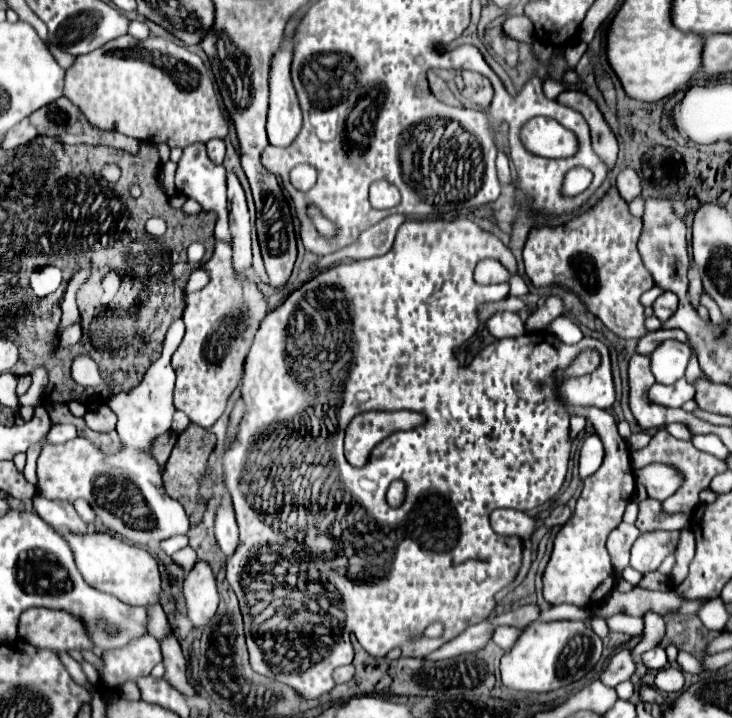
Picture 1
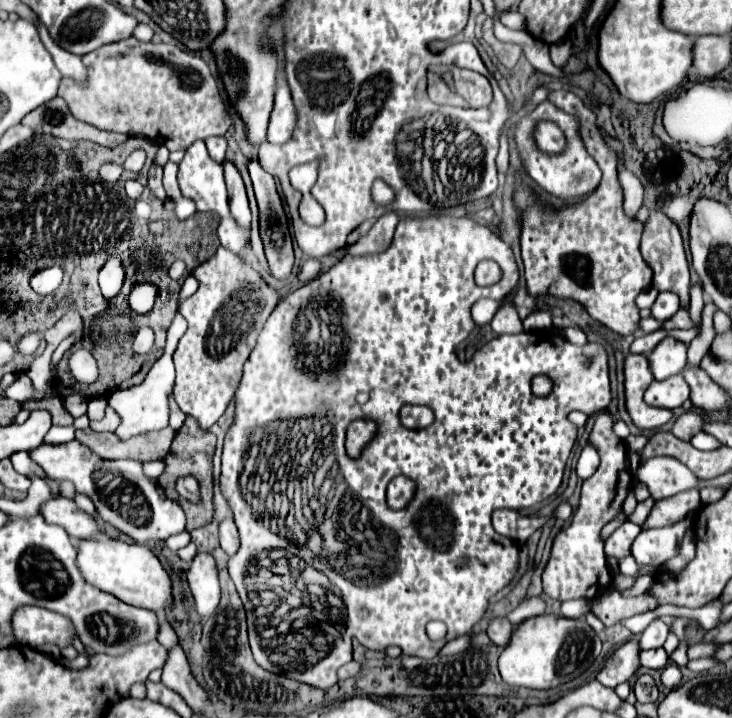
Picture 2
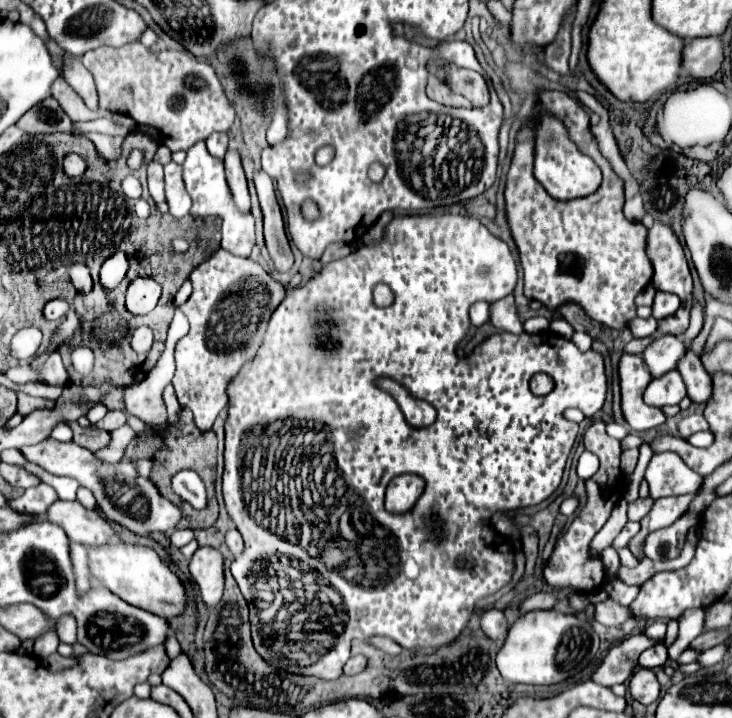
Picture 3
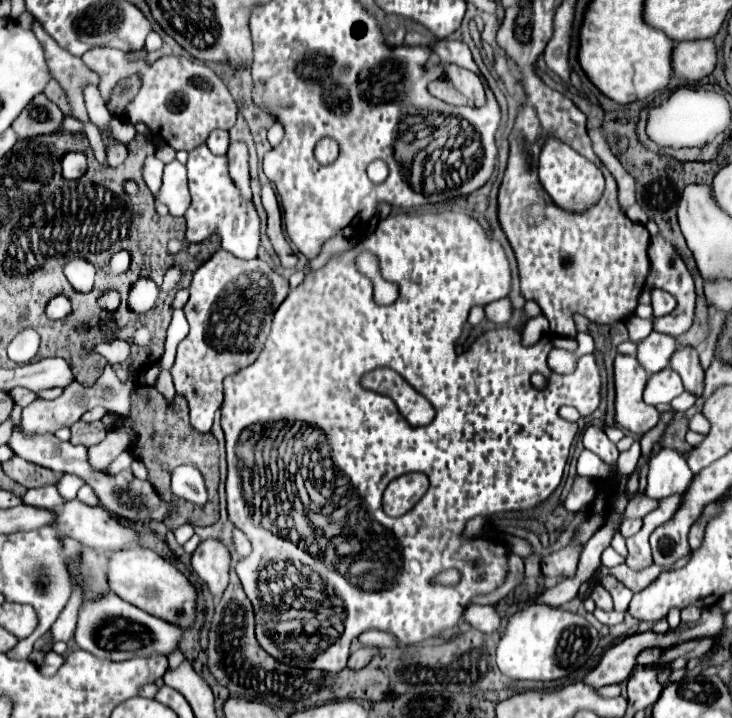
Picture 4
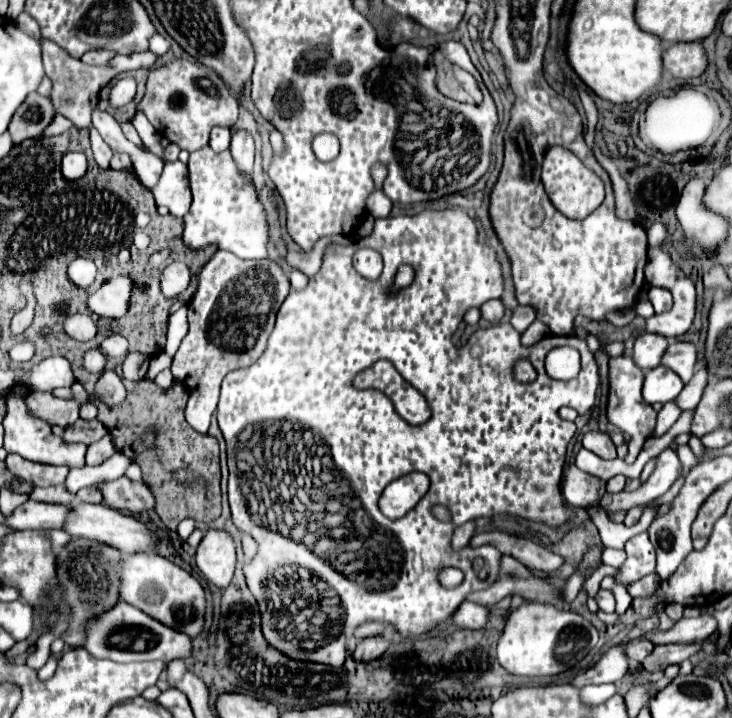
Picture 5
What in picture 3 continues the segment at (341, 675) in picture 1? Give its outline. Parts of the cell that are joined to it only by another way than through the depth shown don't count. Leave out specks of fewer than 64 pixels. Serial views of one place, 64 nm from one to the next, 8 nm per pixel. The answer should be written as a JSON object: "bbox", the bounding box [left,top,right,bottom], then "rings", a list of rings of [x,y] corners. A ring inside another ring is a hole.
{"bbox":[344,656,366,674],"rings":[[[352,656],[344,666],[344,674],[358,674],[364,668],[366,668],[366,658],[364,656]]]}

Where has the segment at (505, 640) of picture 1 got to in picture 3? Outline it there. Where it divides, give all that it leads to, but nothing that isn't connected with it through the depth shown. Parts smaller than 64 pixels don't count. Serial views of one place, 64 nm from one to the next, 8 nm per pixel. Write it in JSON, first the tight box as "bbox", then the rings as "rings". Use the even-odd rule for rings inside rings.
{"bbox":[480,608,508,640],"rings":[[[486,608],[480,616],[480,628],[482,632],[492,638],[492,640],[502,640],[508,632],[508,620],[502,610],[496,608]]]}

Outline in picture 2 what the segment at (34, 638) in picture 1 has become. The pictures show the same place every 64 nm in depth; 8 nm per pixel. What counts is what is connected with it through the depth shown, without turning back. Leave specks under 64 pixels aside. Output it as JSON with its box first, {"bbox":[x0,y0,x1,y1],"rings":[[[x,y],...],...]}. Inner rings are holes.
{"bbox":[12,606,76,648],"rings":[[[22,606],[12,614],[12,632],[20,644],[30,648],[46,642],[64,648],[70,646],[76,636],[76,630],[66,616],[36,606]]]}

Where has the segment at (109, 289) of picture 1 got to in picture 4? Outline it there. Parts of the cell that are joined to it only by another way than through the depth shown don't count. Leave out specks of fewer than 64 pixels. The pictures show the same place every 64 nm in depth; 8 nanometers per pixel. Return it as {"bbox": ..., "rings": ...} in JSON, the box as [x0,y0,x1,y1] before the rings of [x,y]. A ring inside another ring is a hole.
{"bbox":[110,250,130,274],"rings":[[[121,250],[112,256],[112,260],[110,260],[110,270],[112,270],[114,274],[121,274],[128,270],[130,261],[130,254],[126,250]]]}

